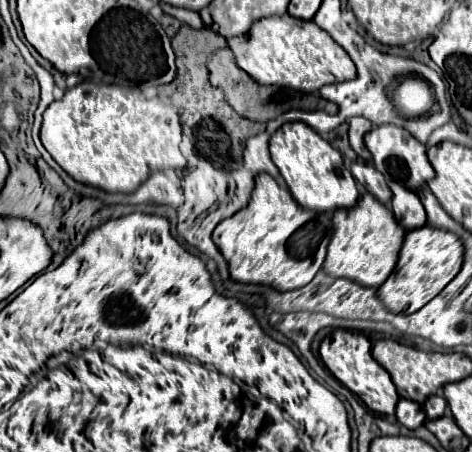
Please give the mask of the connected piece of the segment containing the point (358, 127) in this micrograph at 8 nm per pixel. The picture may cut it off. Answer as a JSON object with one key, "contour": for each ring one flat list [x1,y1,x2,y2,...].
{"contour":[[353,117,349,119,349,143,351,143,351,149,361,157,361,159,367,159,371,161,369,153,367,153,367,147,363,145,363,135,373,127,371,121,363,119,363,117]]}

